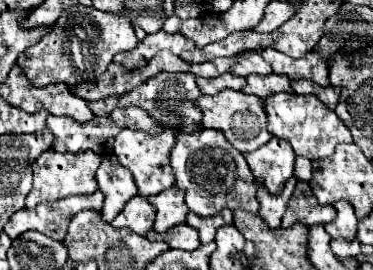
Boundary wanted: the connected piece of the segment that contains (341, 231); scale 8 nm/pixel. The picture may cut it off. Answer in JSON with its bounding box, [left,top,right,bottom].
[325,202,357,240]

